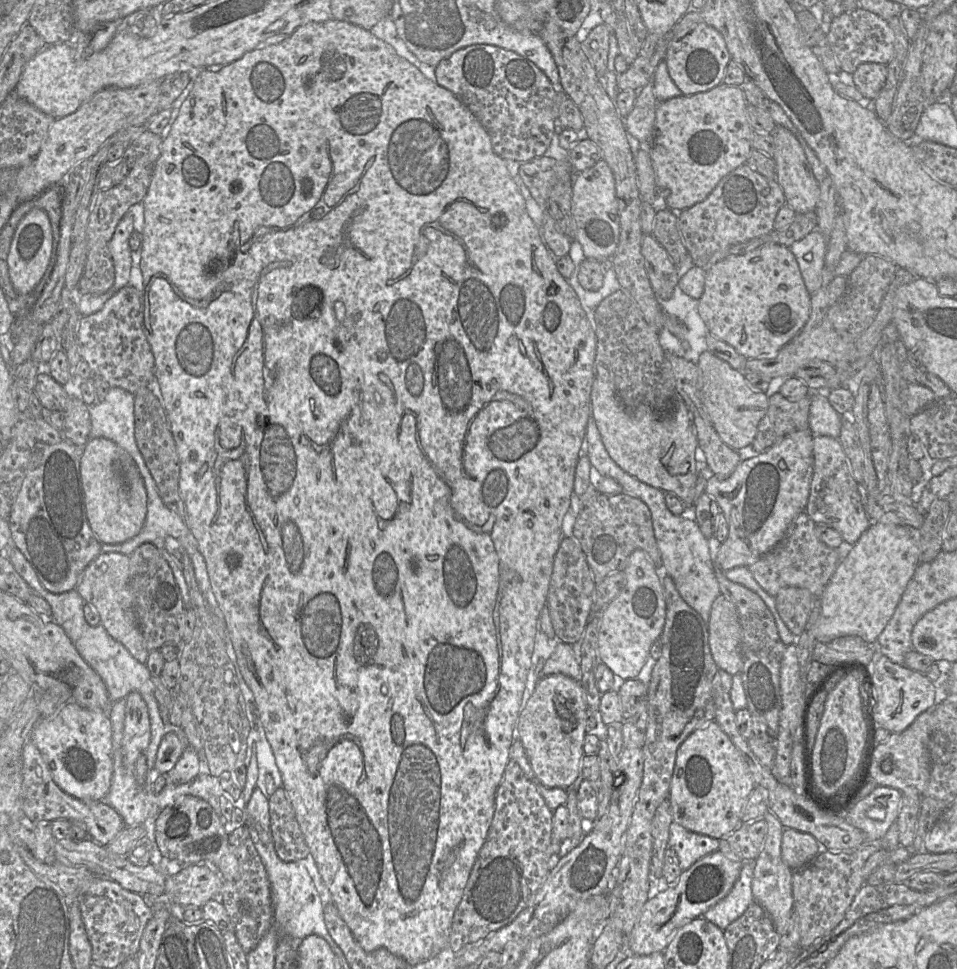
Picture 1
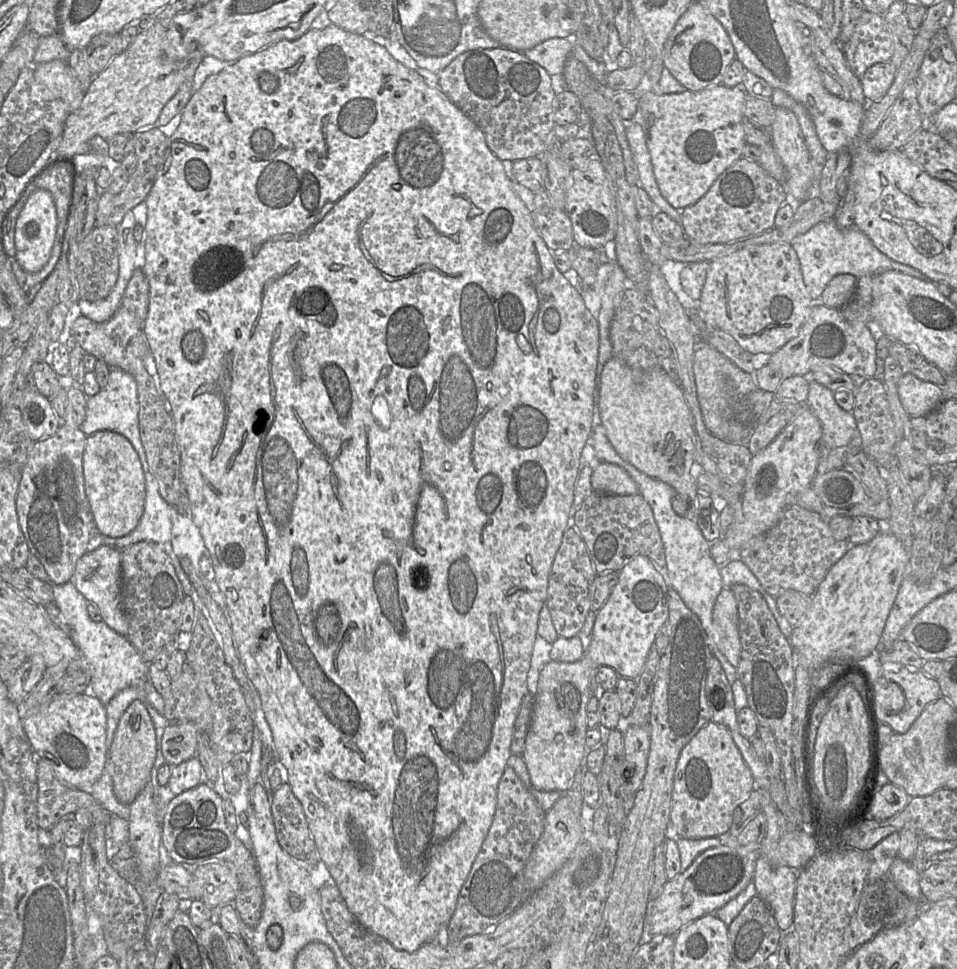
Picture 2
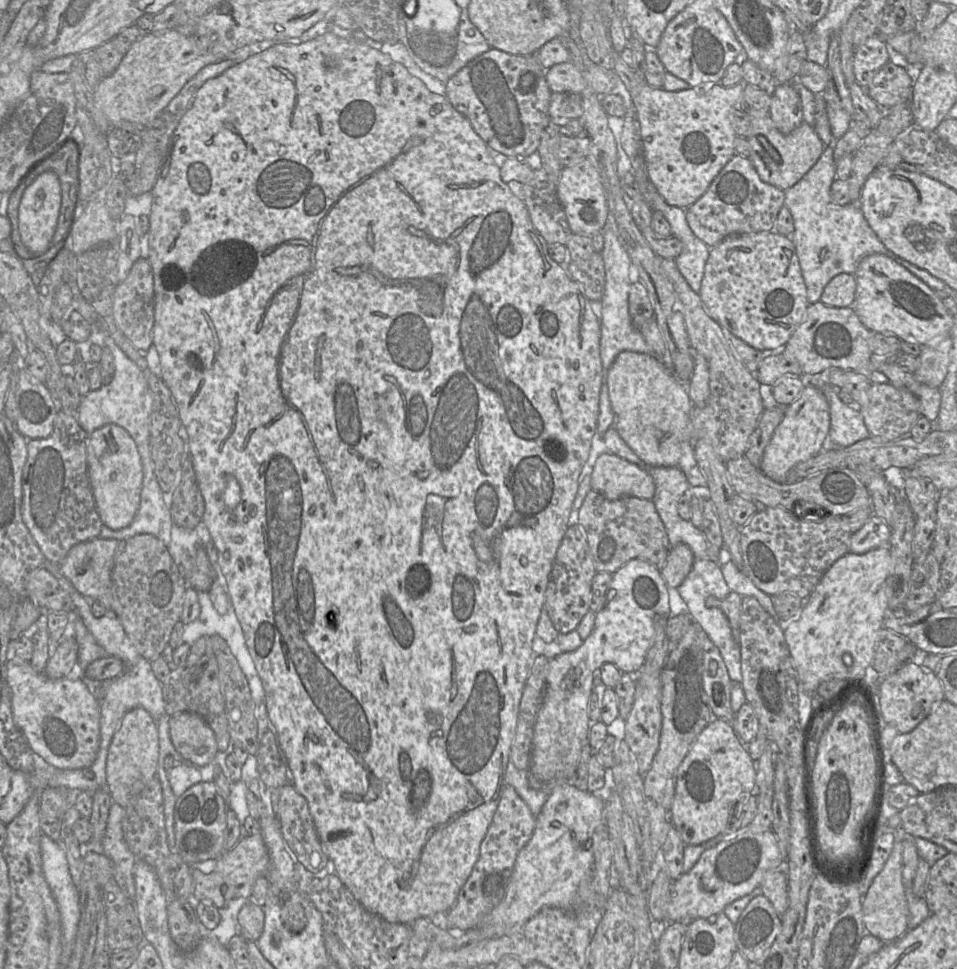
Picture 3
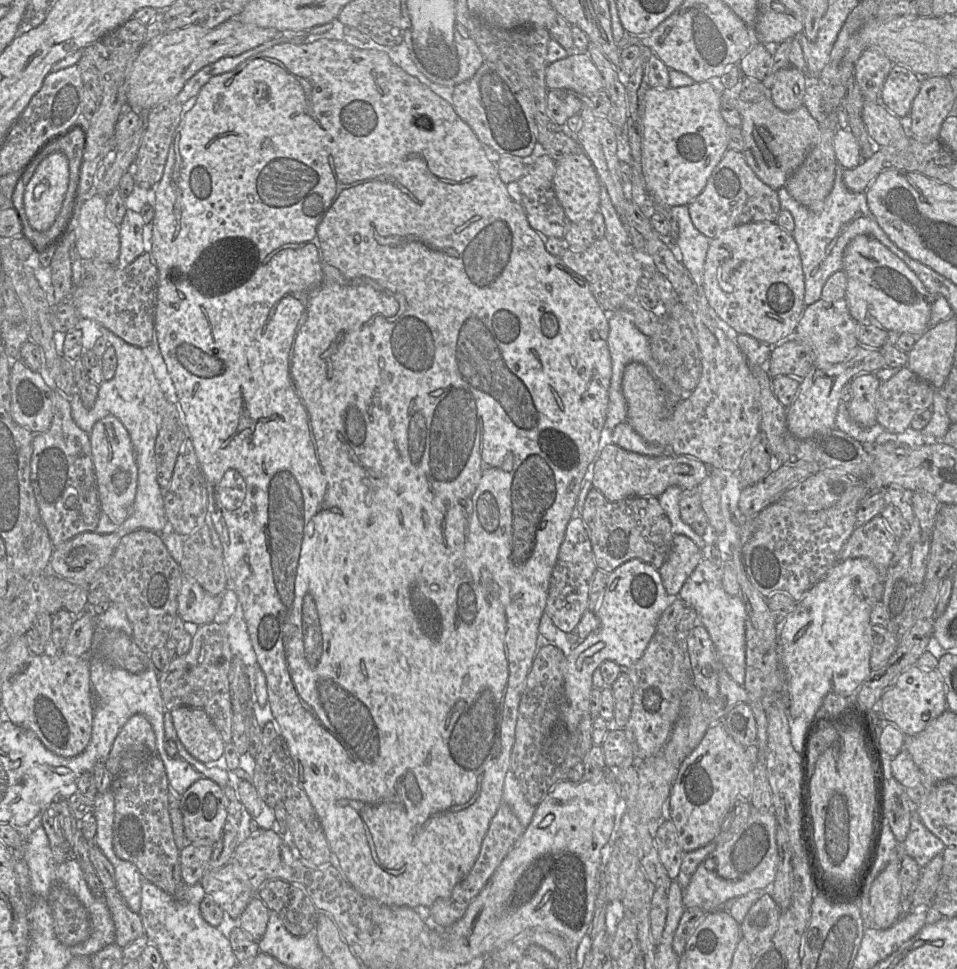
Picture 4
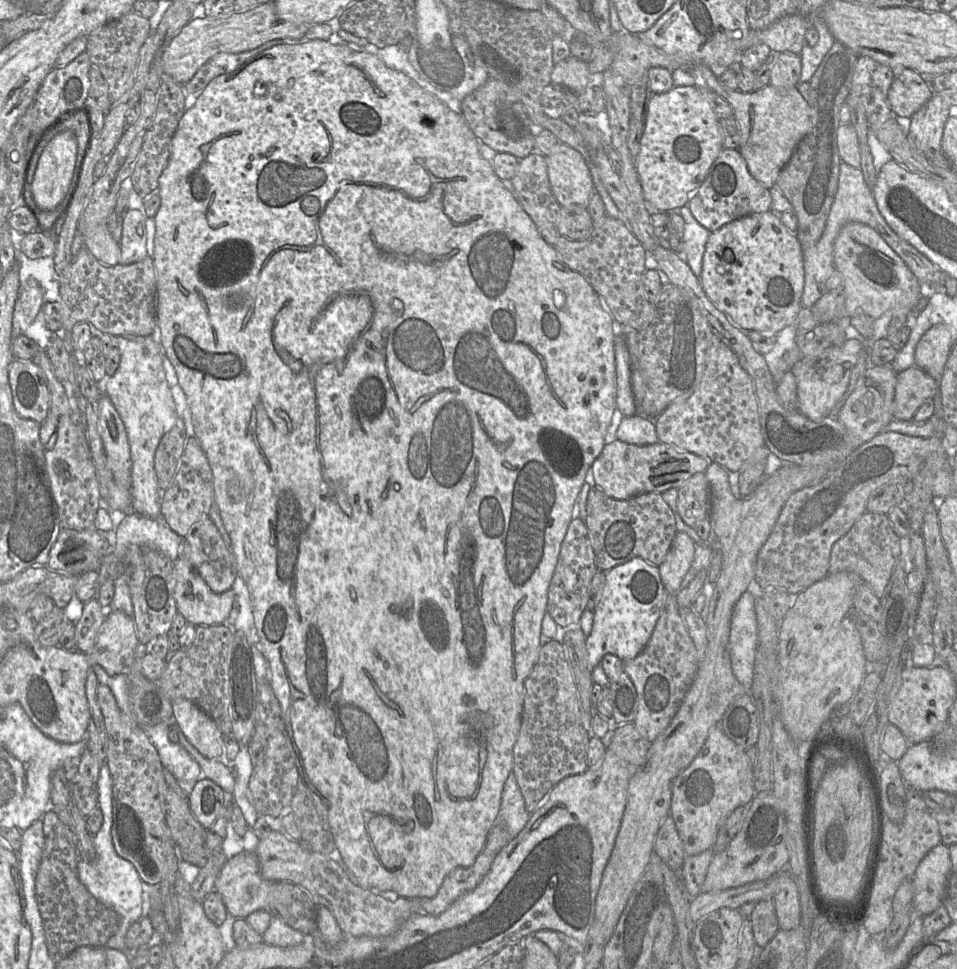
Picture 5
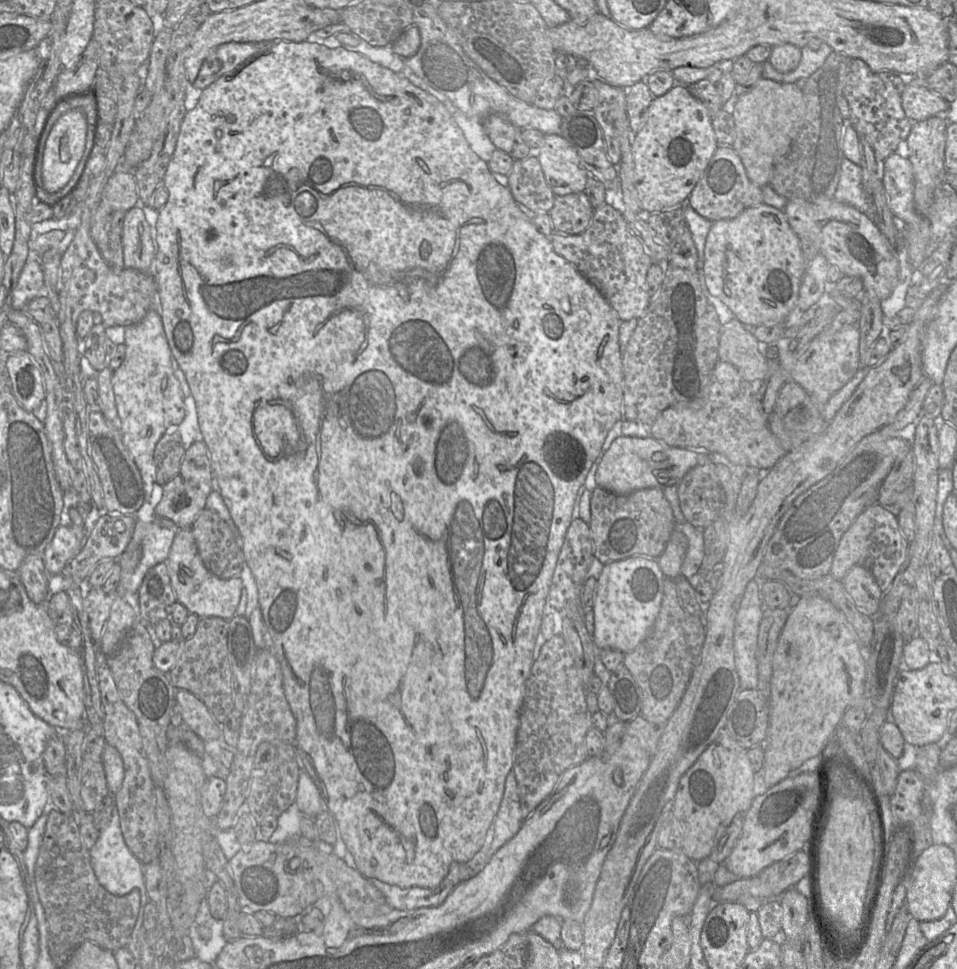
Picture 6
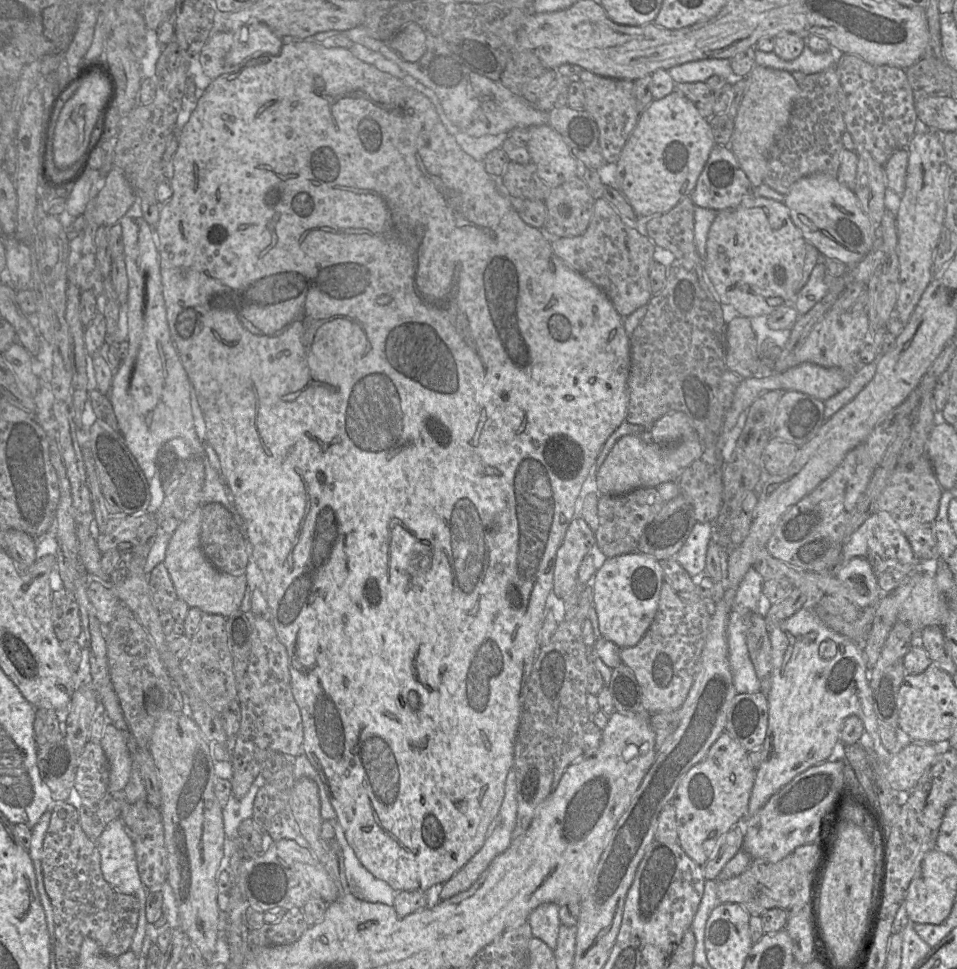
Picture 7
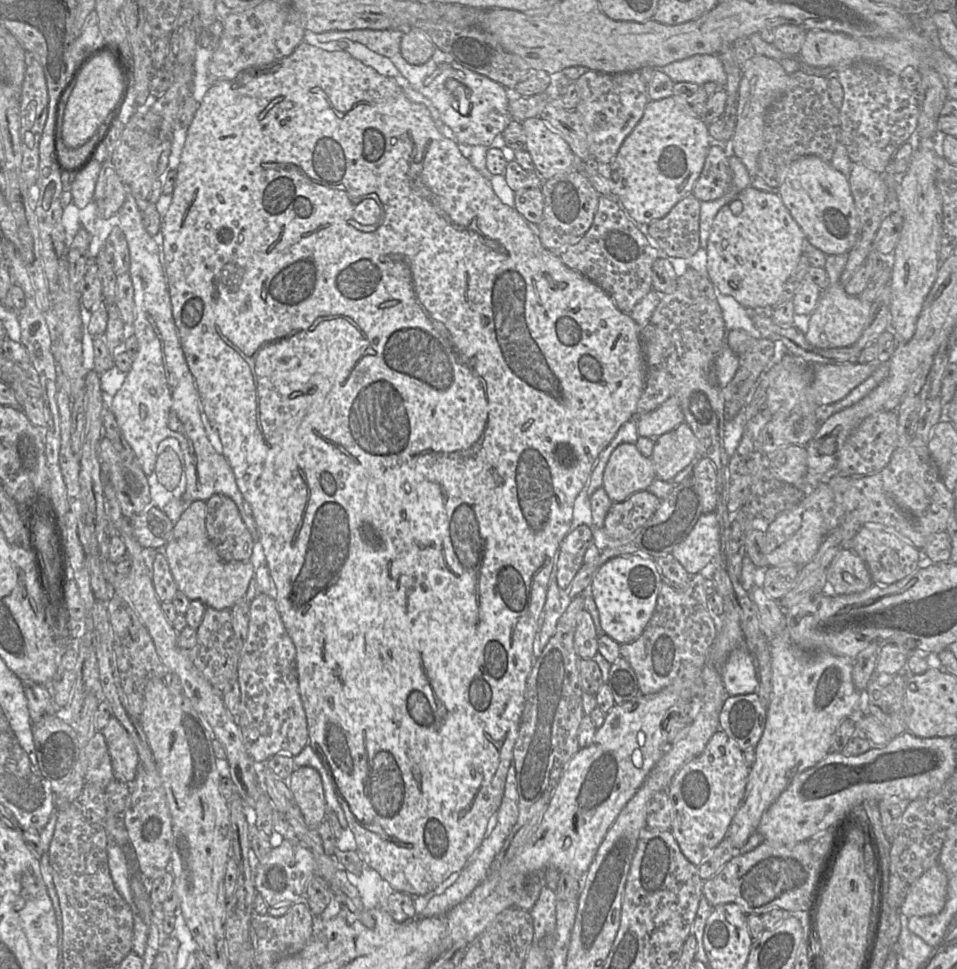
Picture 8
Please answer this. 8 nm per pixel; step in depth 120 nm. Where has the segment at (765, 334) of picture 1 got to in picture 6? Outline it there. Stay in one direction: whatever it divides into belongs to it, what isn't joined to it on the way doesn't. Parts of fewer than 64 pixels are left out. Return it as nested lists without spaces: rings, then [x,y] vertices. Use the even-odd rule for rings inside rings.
[[[765,203],[749,207],[732,219],[712,223],[704,249],[701,269],[709,293],[725,304],[744,326],[773,326],[784,323],[796,307],[805,274],[800,240],[783,210]]]

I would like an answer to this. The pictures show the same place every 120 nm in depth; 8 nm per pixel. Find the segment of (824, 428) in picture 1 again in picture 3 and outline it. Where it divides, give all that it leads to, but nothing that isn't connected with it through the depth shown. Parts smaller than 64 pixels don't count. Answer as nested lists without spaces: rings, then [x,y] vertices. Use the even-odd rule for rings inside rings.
[[[828,371],[816,375],[801,375],[805,385],[819,389],[829,404],[830,429],[828,442],[834,447],[847,447],[868,438],[869,432],[857,406],[844,404],[838,397],[837,388],[828,382]]]

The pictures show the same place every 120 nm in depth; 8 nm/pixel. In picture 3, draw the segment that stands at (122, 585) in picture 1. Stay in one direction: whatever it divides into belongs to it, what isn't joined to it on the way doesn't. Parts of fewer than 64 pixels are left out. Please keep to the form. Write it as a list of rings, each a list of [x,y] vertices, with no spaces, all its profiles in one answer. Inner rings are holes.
[[[97,537],[74,545],[60,563],[60,572],[72,583],[77,591],[111,611],[112,606],[112,570],[114,557],[120,541]]]

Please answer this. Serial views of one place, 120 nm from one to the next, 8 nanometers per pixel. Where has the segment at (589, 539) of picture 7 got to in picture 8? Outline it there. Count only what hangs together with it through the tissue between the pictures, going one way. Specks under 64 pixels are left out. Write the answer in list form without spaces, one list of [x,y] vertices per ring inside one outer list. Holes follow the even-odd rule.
[[[580,525],[569,531],[562,540],[556,555],[556,581],[561,590],[565,590],[583,565],[583,556],[593,544],[590,528]]]

